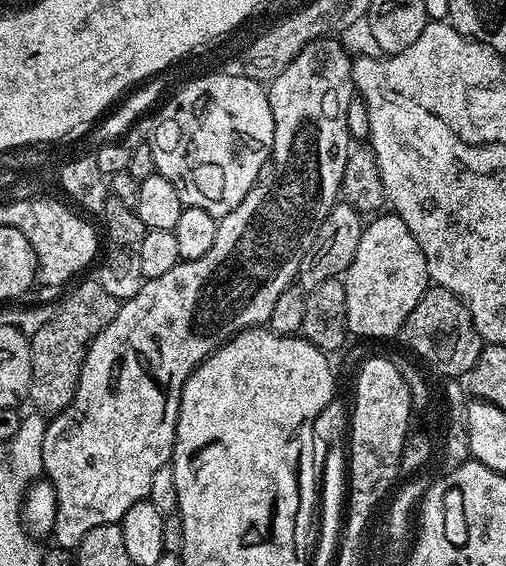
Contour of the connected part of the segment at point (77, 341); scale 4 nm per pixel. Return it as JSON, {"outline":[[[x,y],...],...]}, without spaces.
{"outline":[[[95,280],[73,285],[68,299],[60,302],[60,311],[50,324],[42,324],[38,332],[31,335],[32,343],[32,379],[28,389],[28,398],[47,416],[61,414],[74,400],[82,364],[92,341],[118,316],[121,299],[110,296],[106,288]]]}

